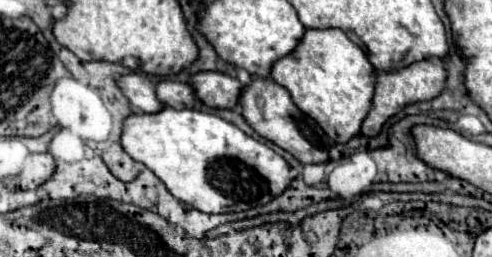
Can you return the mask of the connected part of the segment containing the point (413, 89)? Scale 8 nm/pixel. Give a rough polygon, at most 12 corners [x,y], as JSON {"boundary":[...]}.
{"boundary":[[435,60],[379,72],[363,134],[415,102],[437,98],[447,70]]}

